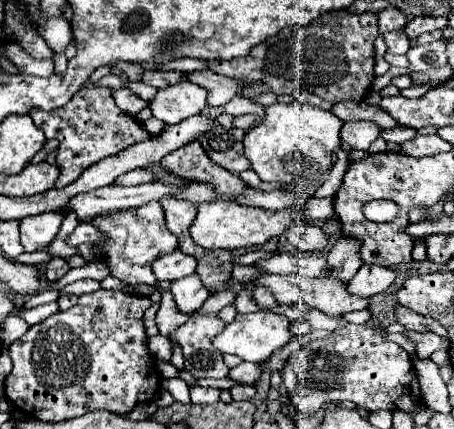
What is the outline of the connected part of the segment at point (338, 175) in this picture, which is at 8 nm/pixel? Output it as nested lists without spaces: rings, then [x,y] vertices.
[[[341,148],[336,150],[336,156],[336,164],[330,170],[328,180],[316,190],[316,196],[318,198],[322,198],[322,196],[334,196],[334,192],[338,192],[338,188],[342,184],[342,176],[346,174],[346,168],[348,168],[348,158],[346,158],[346,152]]]

